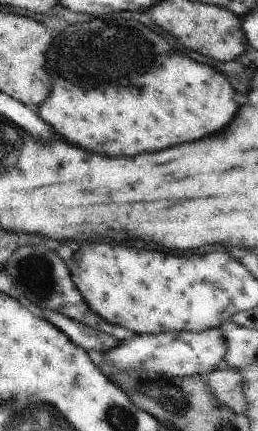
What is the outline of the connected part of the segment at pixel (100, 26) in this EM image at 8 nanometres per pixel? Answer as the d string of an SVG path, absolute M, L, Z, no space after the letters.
M93 19L89 23L67 27L53 39L47 51L45 69L53 77L53 89L45 103L38 107L39 117L67 143L111 157L161 151L203 139L225 129L239 107L233 99L233 87L221 73L173 51L161 35L153 33L139 21Z

